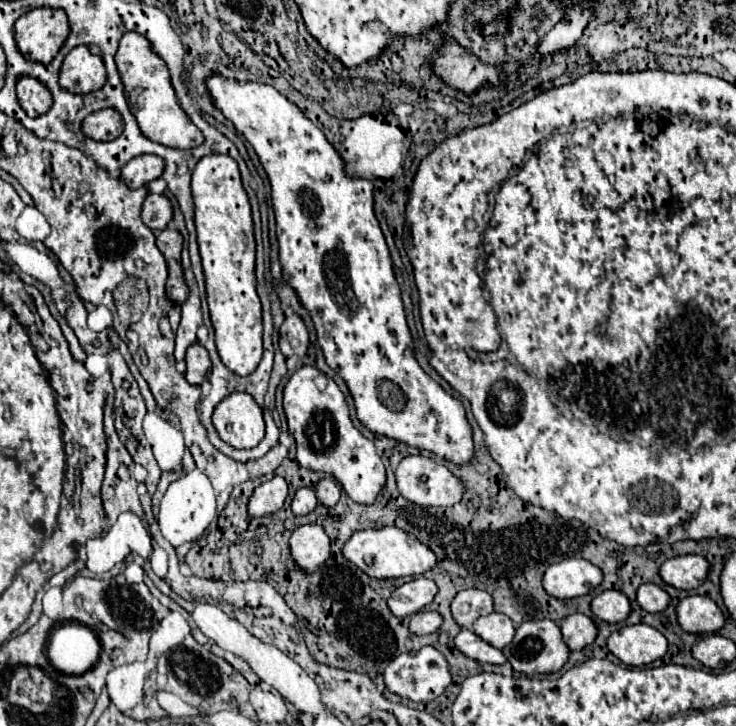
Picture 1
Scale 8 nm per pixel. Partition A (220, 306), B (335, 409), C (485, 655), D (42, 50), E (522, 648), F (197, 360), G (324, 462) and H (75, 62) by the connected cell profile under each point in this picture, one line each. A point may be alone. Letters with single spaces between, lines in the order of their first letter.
A
B G
C
D
E
F
H

